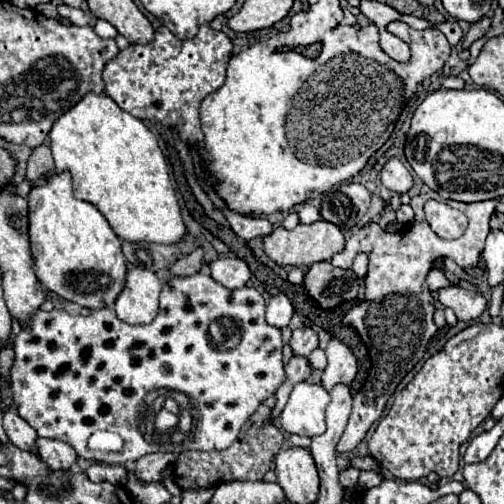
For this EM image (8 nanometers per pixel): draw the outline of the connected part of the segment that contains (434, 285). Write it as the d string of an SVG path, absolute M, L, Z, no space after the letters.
M433 268L433 270L429 270L429 274L427 274L427 286L429 286L429 290L439 290L439 288L443 288L443 286L451 286L451 282L445 278L443 270Z

